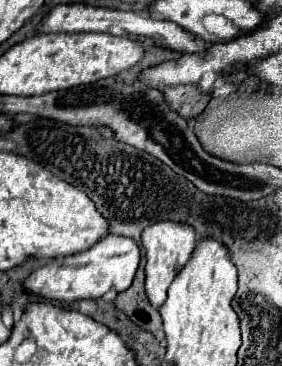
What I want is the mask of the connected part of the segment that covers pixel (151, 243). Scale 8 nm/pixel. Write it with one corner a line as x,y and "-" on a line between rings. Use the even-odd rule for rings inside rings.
162,221
162,223
150,225
142,233
142,245
144,245
144,251
146,251
144,291
146,291
146,297
152,303
152,307
160,309
162,303
166,301
166,291
168,291
170,283
174,281
178,271
190,261
192,251
196,249
196,233
194,233
194,229
190,225

